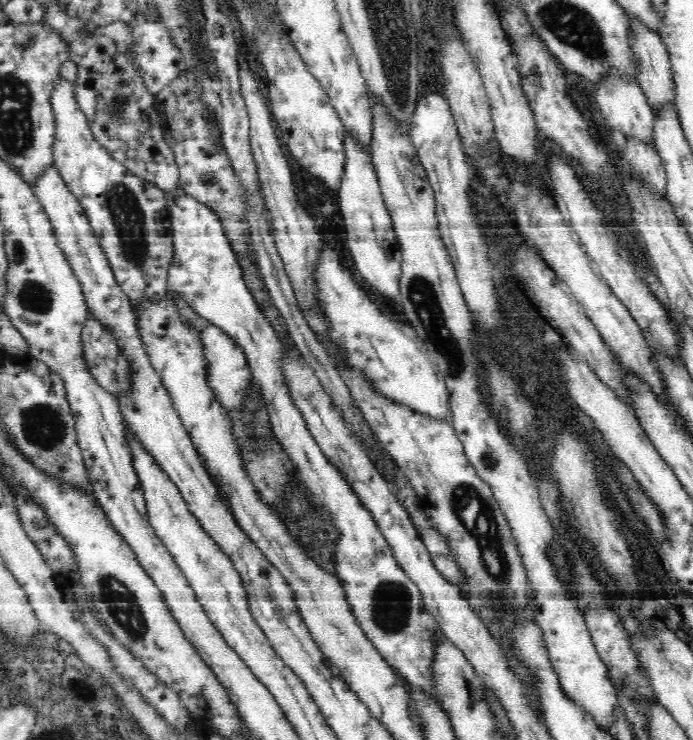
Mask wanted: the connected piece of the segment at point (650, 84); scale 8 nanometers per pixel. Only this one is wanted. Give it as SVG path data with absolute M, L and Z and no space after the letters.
M632 17L632 24L632 56L639 64L638 79L647 103L654 110L675 104L674 75L664 41L636 17Z

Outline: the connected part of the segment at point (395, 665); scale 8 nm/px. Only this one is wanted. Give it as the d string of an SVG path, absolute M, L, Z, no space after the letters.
M180 186L164 192L164 195L168 199L168 220L174 243L174 258L167 272L167 292L182 295L198 315L224 329L243 348L253 380L263 396L274 436L284 445L298 478L312 494L314 502L332 517L332 523L336 525L336 576L344 587L357 623L399 676L439 705L432 660L435 659L435 640L440 636L444 638L444 632L424 608L418 585L399 565L372 513L362 507L357 494L329 463L309 432L300 408L292 401L288 380L284 377L282 345L246 286L240 263L225 236L220 218Z

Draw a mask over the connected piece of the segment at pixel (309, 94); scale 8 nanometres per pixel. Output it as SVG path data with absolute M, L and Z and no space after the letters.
M282 20L270 26L268 32L260 36L260 61L270 84L268 84L269 110L274 122L280 128L280 140L286 144L292 158L306 168L314 178L324 180L330 190L340 188L344 166L347 164L344 151L344 125L332 106L328 95L316 80L299 53L294 49L290 37L284 31Z

